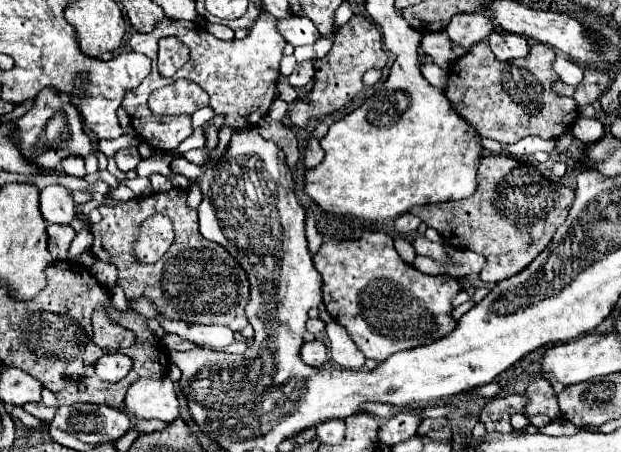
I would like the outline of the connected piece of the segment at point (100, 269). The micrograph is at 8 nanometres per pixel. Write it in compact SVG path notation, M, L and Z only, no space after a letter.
M95 261L95 265L91 267L91 273L95 275L95 279L105 285L105 287L115 287L115 279L117 279L117 269L111 263L103 263L103 261Z

